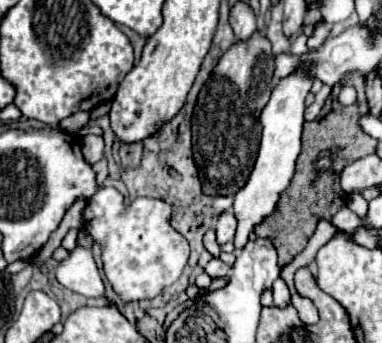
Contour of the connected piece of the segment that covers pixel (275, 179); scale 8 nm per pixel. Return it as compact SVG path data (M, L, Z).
M295 70L293 74L281 78L277 86L271 92L269 102L261 110L261 144L259 144L259 154L255 168L247 180L247 184L235 194L235 216L237 216L237 234L235 234L235 248L241 250L247 242L247 236L253 232L253 228L269 216L281 192L289 186L295 170L295 160L301 152L301 130L303 130L303 110L305 110L305 96L309 94L313 84L313 78L305 70Z

